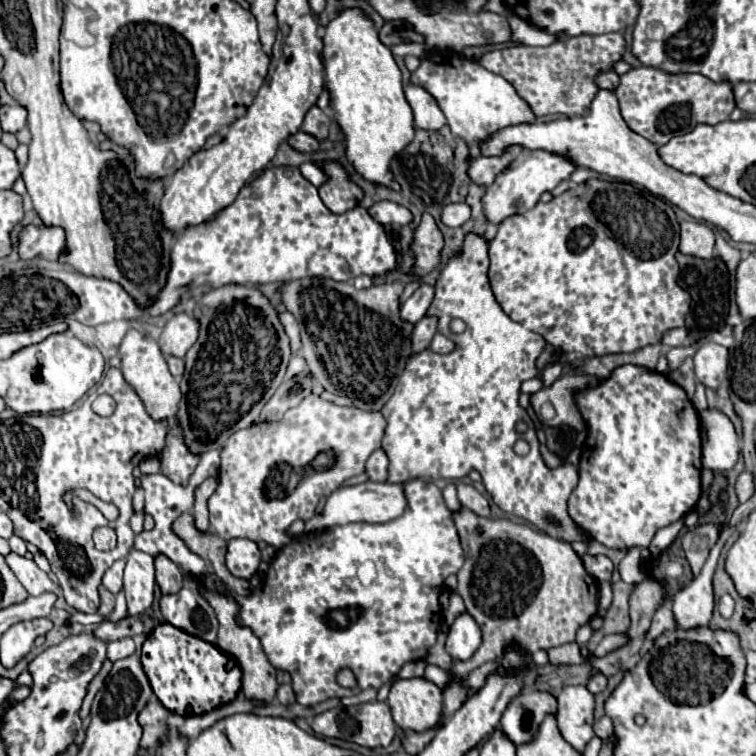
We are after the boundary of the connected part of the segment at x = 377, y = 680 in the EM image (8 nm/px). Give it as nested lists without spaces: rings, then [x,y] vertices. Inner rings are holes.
[[[412,479],[404,485],[404,493],[406,493],[406,509],[400,517],[396,517],[394,521],[388,521],[388,523],[350,523],[350,525],[338,525],[338,527],[330,527],[318,535],[300,535],[298,539],[292,539],[286,547],[282,547],[278,551],[278,555],[272,559],[270,563],[270,569],[268,573],[264,575],[262,583],[260,583],[260,589],[258,591],[252,591],[250,595],[246,597],[236,597],[238,601],[238,617],[236,617],[236,623],[240,627],[248,627],[252,629],[252,633],[262,641],[262,647],[266,651],[266,657],[268,661],[272,663],[272,667],[276,669],[282,669],[282,671],[288,671],[292,675],[292,689],[296,693],[296,701],[300,705],[306,705],[306,707],[312,707],[316,703],[322,703],[330,697],[346,697],[346,695],[358,695],[360,691],[368,689],[368,687],[374,687],[374,689],[380,689],[384,683],[392,681],[398,677],[400,669],[404,663],[408,661],[414,661],[414,659],[424,659],[428,655],[428,649],[434,645],[436,641],[436,631],[438,631],[438,625],[440,625],[440,613],[442,613],[442,607],[440,607],[440,593],[442,593],[442,585],[444,585],[444,579],[452,573],[458,573],[458,569],[462,567],[464,563],[464,551],[462,551],[462,545],[460,545],[460,537],[458,537],[458,531],[454,527],[454,519],[452,519],[452,511],[446,507],[444,503],[444,497],[442,497],[442,491],[432,483],[432,481],[422,481],[422,479]],[[366,561],[372,561],[376,565],[376,579],[368,585],[364,585],[358,577],[358,567]],[[342,669],[350,669],[356,677],[356,687],[354,689],[346,689],[342,685],[338,685],[336,681],[336,675],[338,671]]]

